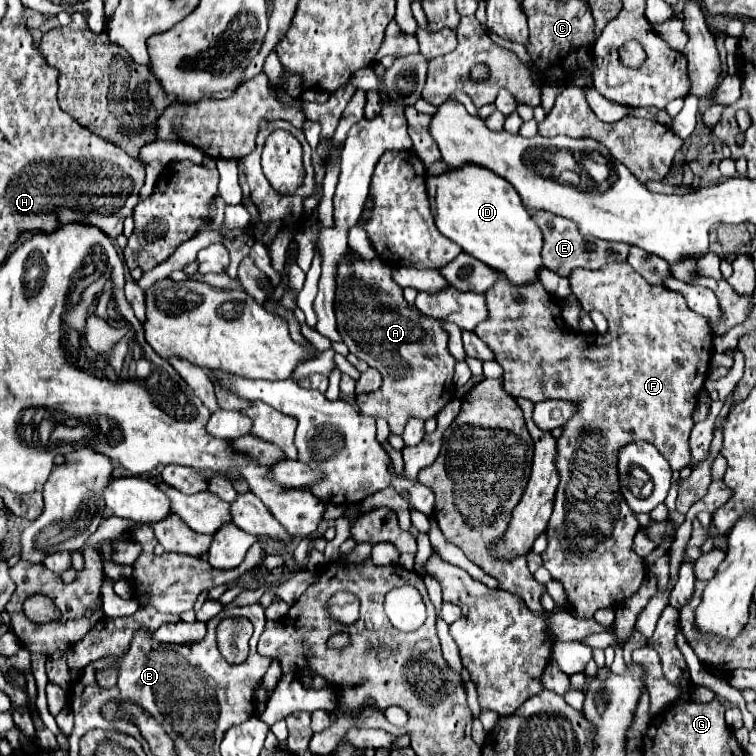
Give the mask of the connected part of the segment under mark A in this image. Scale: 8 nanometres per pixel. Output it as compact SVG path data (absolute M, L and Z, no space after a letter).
M343 260L337 282L337 324L343 342L351 354L365 360L383 374L383 384L375 392L357 394L357 406L363 414L385 418L393 434L402 435L409 416L423 420L437 416L451 402L455 384L455 358L447 348L447 332L437 320L423 316L409 306L391 278L391 268L381 260Z

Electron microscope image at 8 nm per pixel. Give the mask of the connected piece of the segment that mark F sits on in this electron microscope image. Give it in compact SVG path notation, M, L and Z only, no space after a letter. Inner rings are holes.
M607 264L607 268L601 268L601 270L595 270L595 272L591 272L591 270L573 270L573 272L571 272L571 274L569 274L569 282L571 282L571 290L573 290L573 294L577 294L577 298L579 298L579 302L581 302L581 306L583 306L583 310L597 310L597 312L601 312L601 314L603 314L603 316L605 316L605 318L607 318L607 322L609 322L609 332L607 332L607 334L605 334L605 336L603 336L603 338L601 338L601 344L599 344L599 356L587 356L587 350L589 350L589 348L591 348L591 344L574 344L574 336L577 336L577 335L578 335L578 336L580 336L580 335L581 335L581 334L574 334L574 335L572 335L572 340L571 340L571 344L549 344L549 328L547 328L547 314L533 314L533 302L517 302L517 286L513 286L513 284L511 284L511 282L509 282L509 280L507 280L507 278L505 278L505 276L499 276L499 280L497 280L497 284L495 284L495 286L493 286L493 288L491 288L491 290L487 290L487 294L485 294L485 296L487 296L487 306L489 306L489 312L491 312L491 316L489 316L489 318L487 318L487 320L485 320L485 324L479 324L479 326L477 326L477 328L475 328L475 334L477 334L477 336L479 336L479 338L481 338L481 340L483 340L483 342L485 342L485 344L487 344L487 346L489 346L489 348L491 348L491 352L493 352L493 354L495 354L495 360L497 360L497 362L499 362L499 364L501 364L501 366L503 366L503 370L505 370L505 374L503 374L503 382L505 382L505 390L507 390L507 392L509 392L509 394L513 394L513 396L521 396L521 398L531 398L531 400L547 400L547 398L557 398L557 400L571 400L571 402L575 402L575 404L579 404L579 410L577 410L577 414L575 414L575 416L573 416L573 418L571 418L571 420L569 420L569 422L567 422L567 424L565 424L565 426L563 426L563 434L561 434L561 438L559 438L559 440L557 440L557 442L559 442L559 446L557 446L557 448L559 448L559 452L557 452L557 468L559 468L559 476L561 476L561 482L559 482L559 488L557 488L557 494L555 494L555 510L553 510L553 514L557 514L557 512L565 512L565 514L567 514L567 516L565 516L565 522L567 522L567 540L571 540L571 546L559 546L559 532L563 532L563 528L565 528L565 524L563 524L563 526L559 526L559 528L551 528L551 524L549 524L549 528L547 528L547 534L549 534L549 550L545 550L545 552L543 552L543 554L541 554L541 556L543 556L543 566L545 566L545 568L547 568L547 570L549 570L549 574L551 574L551 576L553 576L553 578L557 578L557 580L559 580L559 570L565 570L565 594L567 594L567 602L569 602L569 606L571 606L571 610L569 610L569 612L571 612L571 616L575 616L575 618L593 618L593 614L595 614L595 612L597 612L597 610L599 610L599 608L611 608L611 606L619 606L619 604L621 604L621 602L623 602L623 600L627 600L627 596L633 596L633 594L635 594L635 592L637 592L637 590L639 590L639 586L641 586L641 582L643 582L643 578L645 578L645 574L647 574L647 570L645 570L645 560L643 560L643 558L639 558L639 556L635 556L635 552L633 552L633 548L631 548L631 544L633 544L633 536L635 536L635 534L637 534L637 530L639 530L639 522L637 522L637 518L635 518L635 514L633 514L633 512L631 512L631 508L629 508L629 506L627 506L627 502L625 502L625 500L623 500L623 494L621 494L621 492L619 492L619 482L617 482L617 472L615 472L615 452L617 452L617 450L619 450L619 448L621 448L621 446L623 446L623 444L627 444L627 442L631 442L631 440L647 440L647 442L651 442L651 444L655 444L655 446L657 446L657 448L659 448L659 452L661 452L661 454L663 454L663 456L665 456L665 460L667 460L667 462L669 462L669 464L671 464L671 468L673 468L673 470L681 470L681 468L685 468L685 466L689 466L689 464L691 464L691 450L689 450L689 432L691 432L691 428L693 428L693 424L695 424L695 422L693 422L693 416L691 416L691 414L693 414L693 410L695 410L695 406L697 406L697 398L699 398L699 392L701 392L701 390L703 390L703 384L705 384L705 378L707 378L707 372L709 372L709 360L711 360L711 352L713 352L713 348L711 348L711 338L713 338L713 334L711 334L711 328L709 328L709 324L707 324L707 322L705 322L705 318L701 318L701 316L699 316L699 314L697 314L697 312L693 312L693 310L691 310L691 308L687 308L687 302L683 302L683 294L679 294L679 292L673 292L673 290L667 290L667 288L663 288L663 286L651 286L651 288L647 288L647 284L643 284L643 276L641 276L641 274L637 274L637 272L635 272L635 270L633 270L633 268L631 268L631 266L629 266L629 264ZM599 540L601 540L601 546L597 546L597 548L595 548L595 544L599 544ZM575 548L595 548L595 550L591 550L591 552L587 552L587 550L575 550Z

